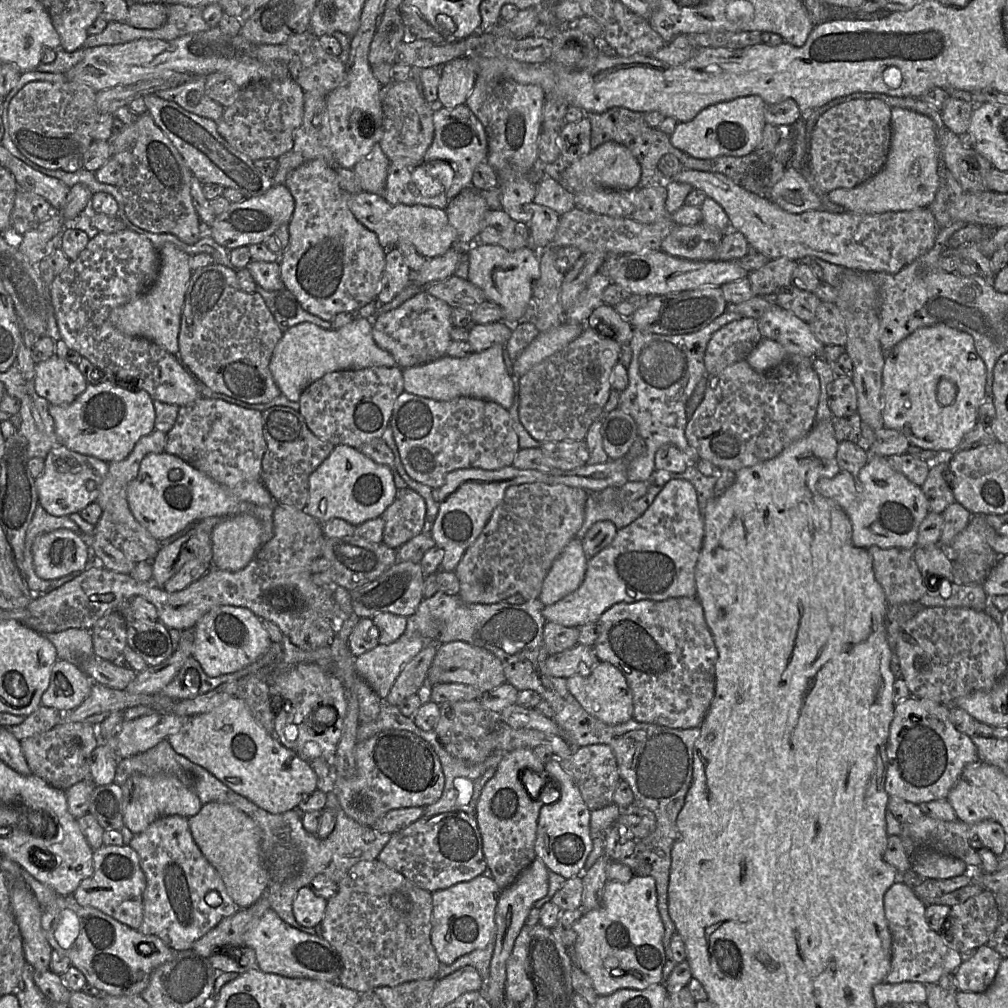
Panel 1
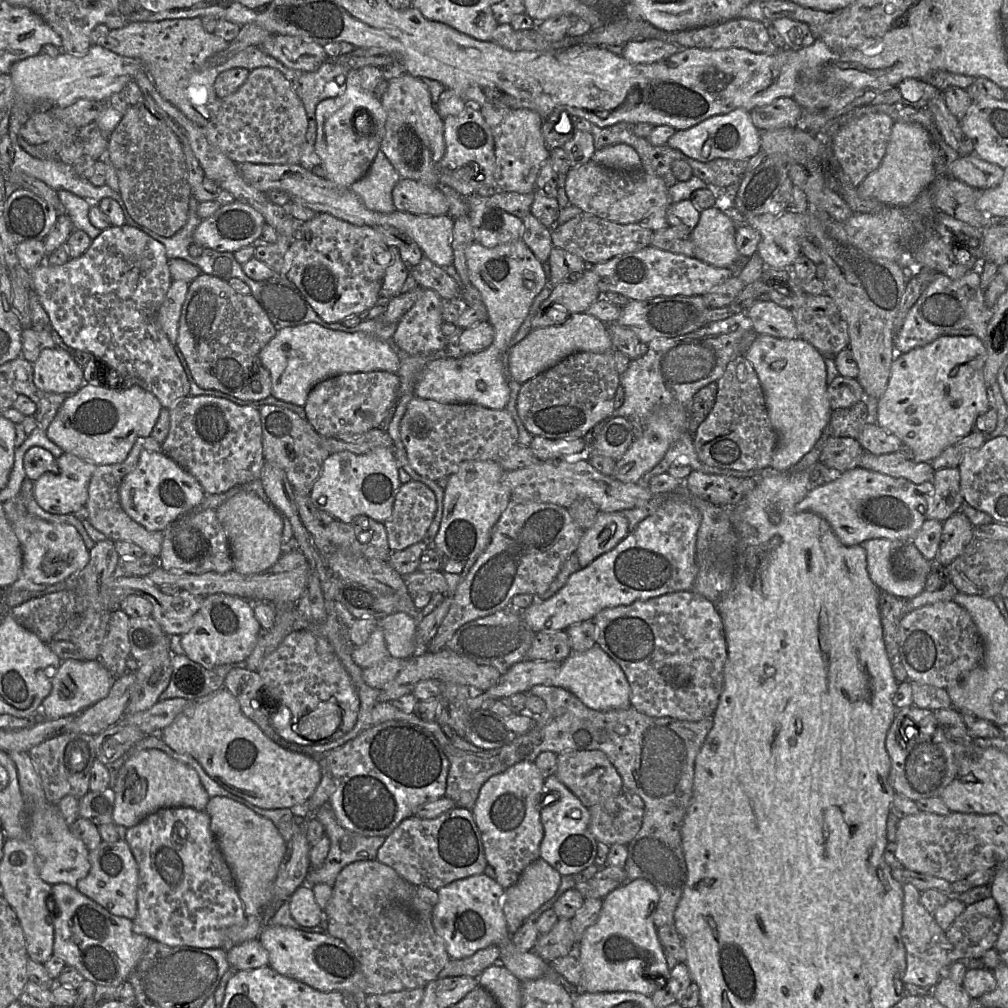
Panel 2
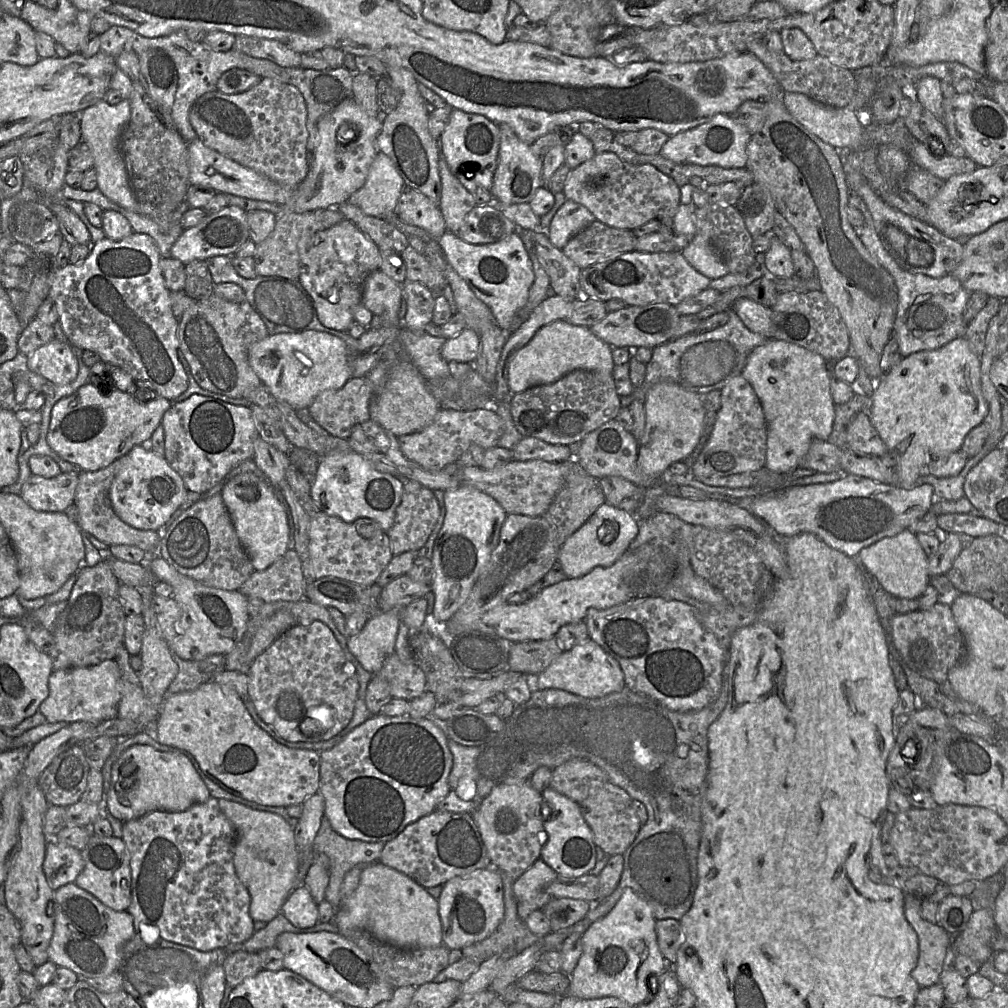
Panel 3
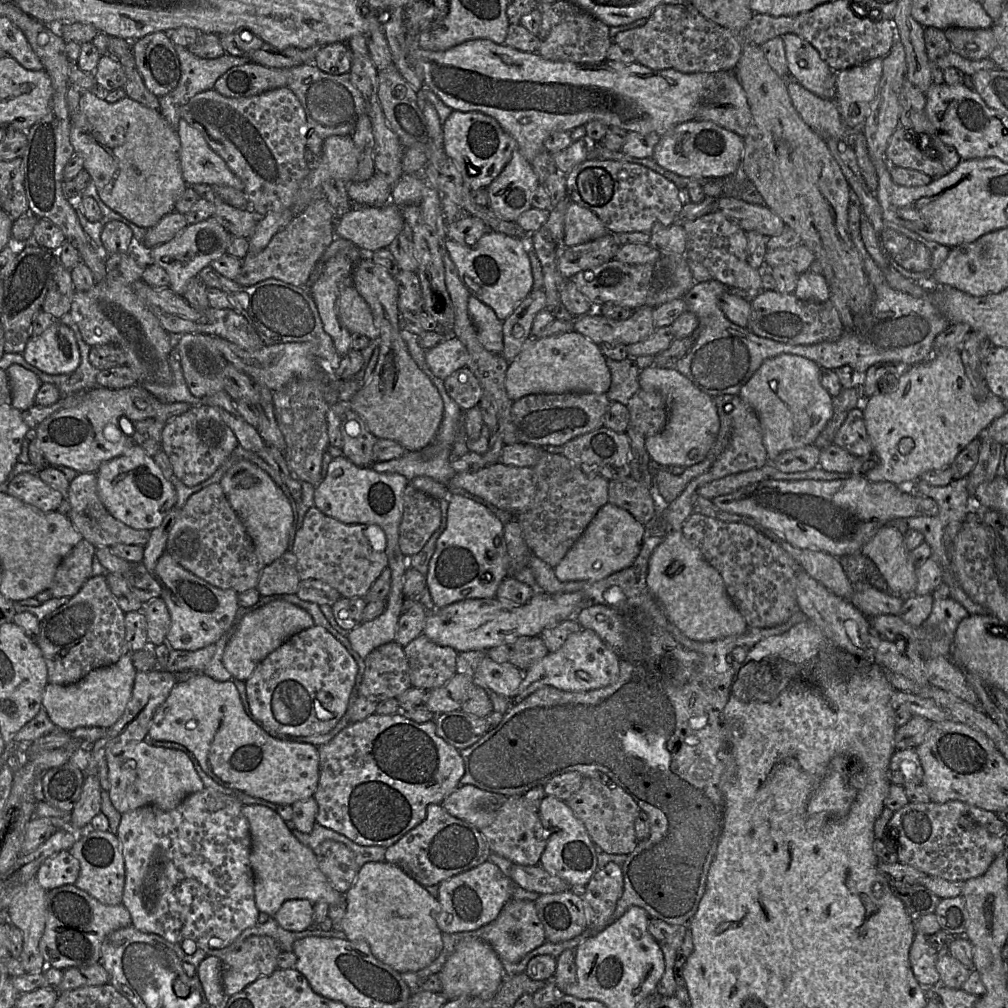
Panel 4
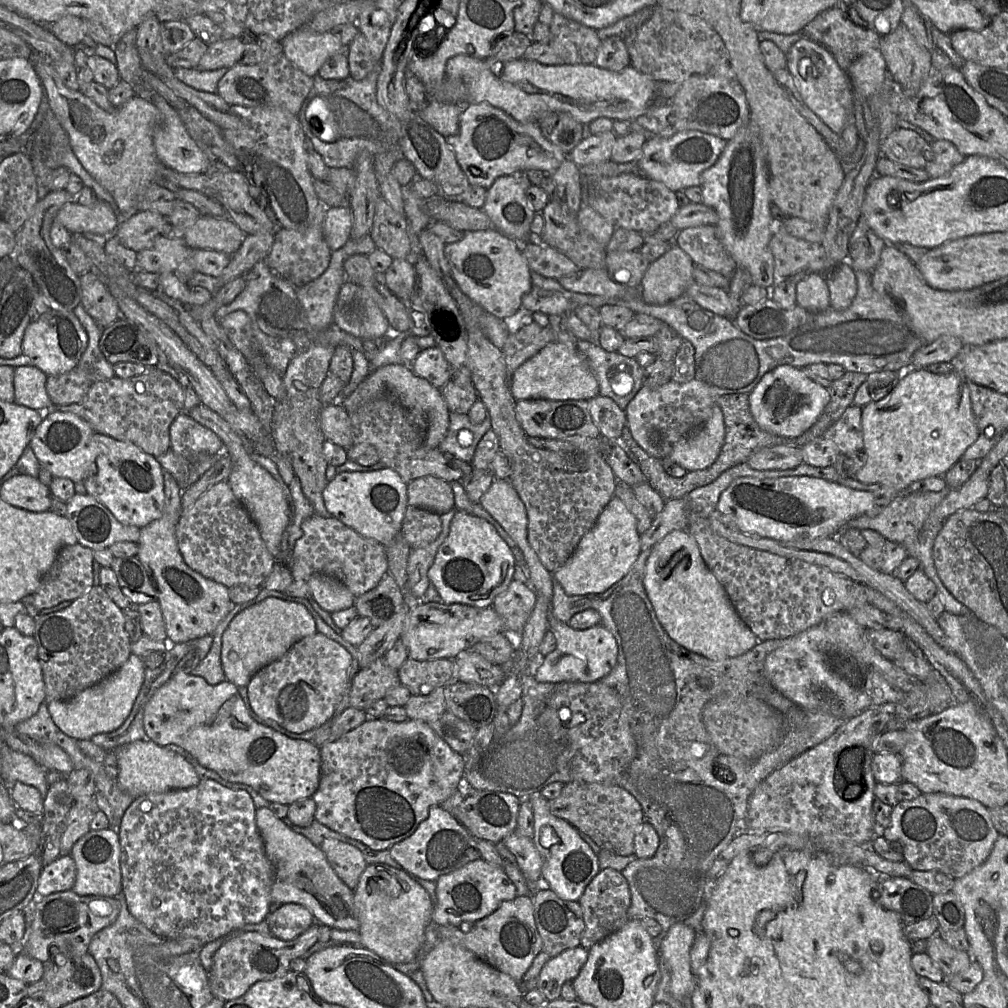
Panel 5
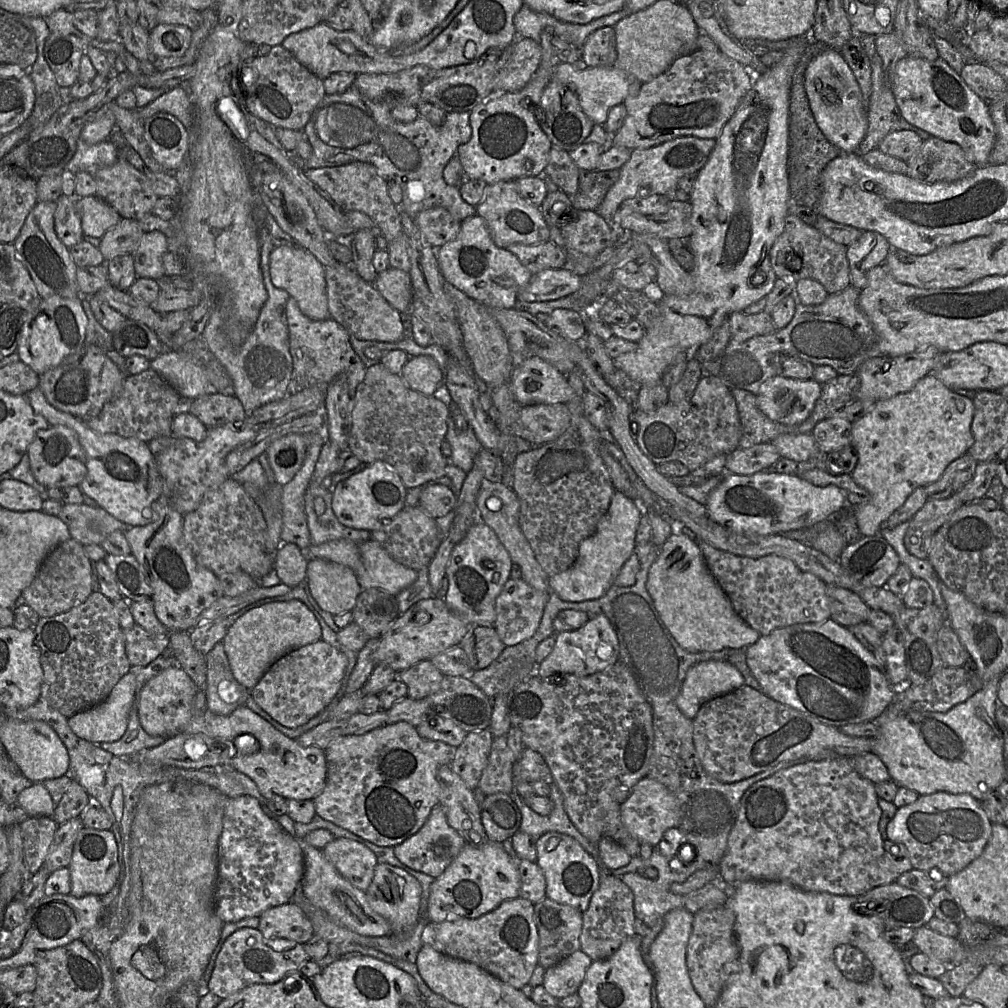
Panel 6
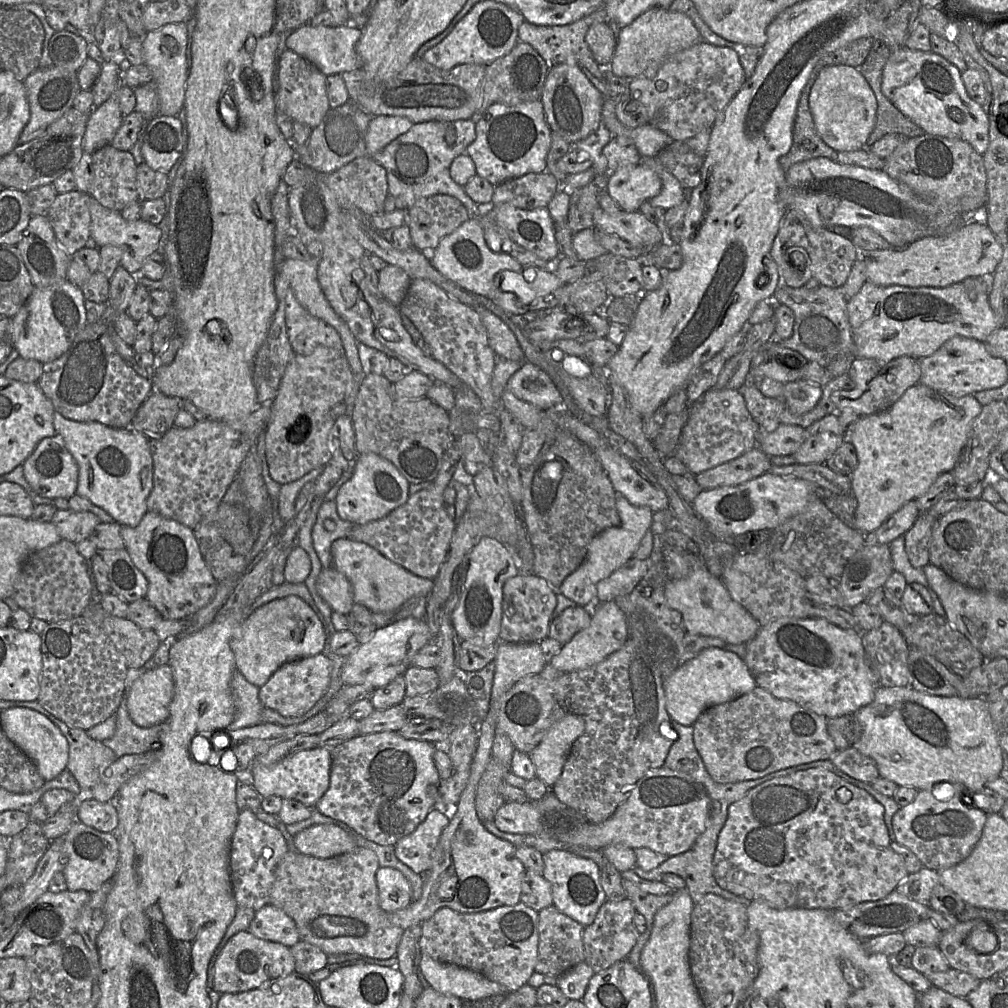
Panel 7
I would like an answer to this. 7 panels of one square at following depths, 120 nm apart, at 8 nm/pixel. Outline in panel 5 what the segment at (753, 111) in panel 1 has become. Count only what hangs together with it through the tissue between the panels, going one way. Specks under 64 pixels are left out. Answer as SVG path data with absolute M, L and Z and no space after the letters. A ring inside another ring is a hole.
M697 130L678 132L667 138L648 138L637 163L645 176L662 182L671 191L677 192L690 186L700 186L702 172L718 160L726 144L727 141L720 137Z

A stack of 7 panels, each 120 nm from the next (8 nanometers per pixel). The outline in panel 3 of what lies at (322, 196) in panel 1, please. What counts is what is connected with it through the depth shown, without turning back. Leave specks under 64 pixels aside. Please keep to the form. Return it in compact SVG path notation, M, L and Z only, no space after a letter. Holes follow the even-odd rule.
M344 219L299 242L298 281L312 297L320 322L327 328L348 331L354 308L362 303L366 278L380 269L380 248L352 221Z

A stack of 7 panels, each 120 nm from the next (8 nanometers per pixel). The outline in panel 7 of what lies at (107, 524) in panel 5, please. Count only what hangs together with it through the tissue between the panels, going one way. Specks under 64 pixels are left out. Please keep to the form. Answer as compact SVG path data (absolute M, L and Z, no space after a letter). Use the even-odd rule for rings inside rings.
M67 509L58 510L51 523L56 527L61 539L77 544L88 539L101 521L91 511L75 512Z

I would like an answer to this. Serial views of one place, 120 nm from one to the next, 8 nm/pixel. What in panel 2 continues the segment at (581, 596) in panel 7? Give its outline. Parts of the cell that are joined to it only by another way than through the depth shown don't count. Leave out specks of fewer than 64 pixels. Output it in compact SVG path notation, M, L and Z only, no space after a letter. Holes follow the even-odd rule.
M601 512L585 530L575 551L580 568L612 550L628 535L628 520L621 512Z

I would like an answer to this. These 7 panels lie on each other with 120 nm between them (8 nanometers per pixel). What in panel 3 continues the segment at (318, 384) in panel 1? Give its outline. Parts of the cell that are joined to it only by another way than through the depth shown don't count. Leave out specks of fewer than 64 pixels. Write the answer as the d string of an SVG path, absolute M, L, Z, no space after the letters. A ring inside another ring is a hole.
M367 377L350 378L340 389L321 392L307 410L329 434L348 439L356 425L370 419L372 395L372 383Z

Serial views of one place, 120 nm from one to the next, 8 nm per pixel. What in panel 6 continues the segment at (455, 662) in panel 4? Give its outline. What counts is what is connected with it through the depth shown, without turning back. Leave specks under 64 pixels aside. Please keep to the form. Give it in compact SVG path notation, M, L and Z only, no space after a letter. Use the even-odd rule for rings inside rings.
M423 660L397 673L397 678L407 686L407 697L423 699L436 691L444 675L431 660Z

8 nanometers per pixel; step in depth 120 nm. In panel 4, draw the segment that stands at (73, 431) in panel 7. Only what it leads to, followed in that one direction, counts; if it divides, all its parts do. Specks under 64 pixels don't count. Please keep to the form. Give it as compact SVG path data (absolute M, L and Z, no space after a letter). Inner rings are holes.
M12 364L5 371L11 389L11 406L25 411L35 405L37 391L42 385L39 377L19 364ZM133 445L123 455L103 463L96 471L96 475L97 492L101 502L114 518L131 528L151 532L162 523L164 517L176 503L174 485L163 476L154 459L139 445Z

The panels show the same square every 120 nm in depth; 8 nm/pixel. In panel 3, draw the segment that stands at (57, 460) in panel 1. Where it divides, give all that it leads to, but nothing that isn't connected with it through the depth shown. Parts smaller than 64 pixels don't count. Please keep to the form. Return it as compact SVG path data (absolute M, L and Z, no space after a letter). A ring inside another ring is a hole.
M79 470L61 472L52 478L33 475L23 484L20 496L33 509L64 512L74 503Z

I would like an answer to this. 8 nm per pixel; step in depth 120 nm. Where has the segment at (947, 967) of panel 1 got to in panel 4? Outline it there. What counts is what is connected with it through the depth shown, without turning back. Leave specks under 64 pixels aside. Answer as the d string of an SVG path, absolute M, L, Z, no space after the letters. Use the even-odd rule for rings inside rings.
M916 932L909 952L909 962L914 976L924 989L941 985L936 968L938 950L928 943L927 937Z

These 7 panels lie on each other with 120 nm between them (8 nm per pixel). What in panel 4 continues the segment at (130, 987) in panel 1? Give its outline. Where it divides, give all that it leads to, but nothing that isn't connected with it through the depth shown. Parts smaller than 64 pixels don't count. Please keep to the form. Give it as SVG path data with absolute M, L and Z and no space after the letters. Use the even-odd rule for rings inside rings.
M66 884L52 889L46 894L46 924L39 942L39 950L46 967L64 971L71 967L87 967L101 963L101 947L112 932L132 925L129 911L123 904L104 905L74 884Z

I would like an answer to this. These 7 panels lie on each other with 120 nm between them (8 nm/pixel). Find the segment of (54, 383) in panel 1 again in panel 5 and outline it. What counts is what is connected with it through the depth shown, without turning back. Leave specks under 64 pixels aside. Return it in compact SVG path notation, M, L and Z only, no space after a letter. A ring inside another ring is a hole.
M49 309L37 320L30 321L26 327L22 341L22 354L30 360L31 365L47 376L59 375L69 372L78 365L87 342L87 332L73 311Z

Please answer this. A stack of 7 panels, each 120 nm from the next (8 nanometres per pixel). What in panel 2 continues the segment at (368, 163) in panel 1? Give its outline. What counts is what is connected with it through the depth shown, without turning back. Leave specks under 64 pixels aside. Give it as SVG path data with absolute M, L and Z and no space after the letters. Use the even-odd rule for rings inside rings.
M381 149L367 173L354 182L350 189L373 211L391 213L396 210L392 191L401 176Z

